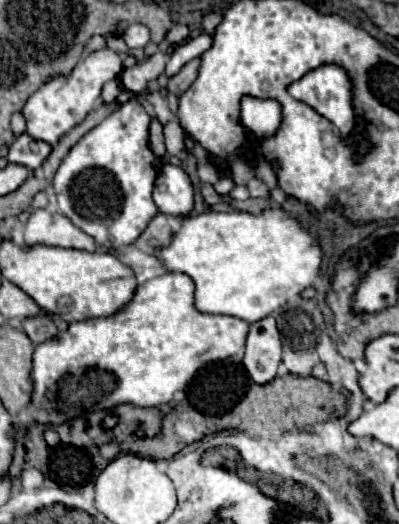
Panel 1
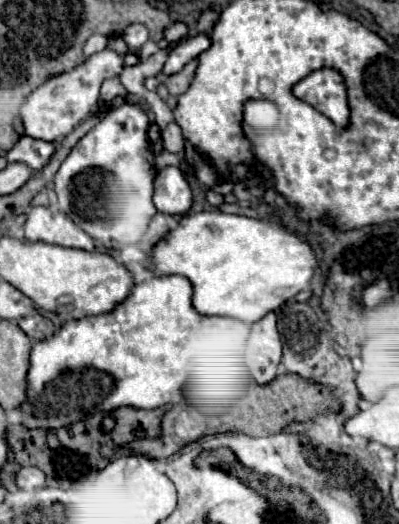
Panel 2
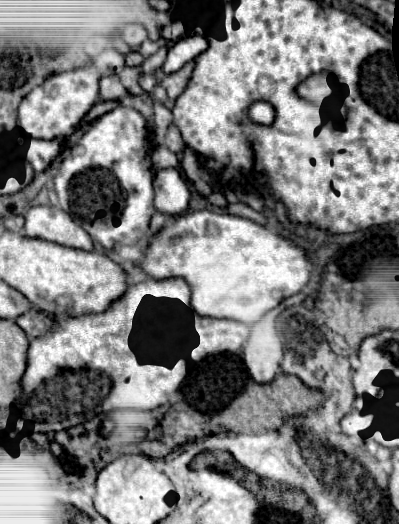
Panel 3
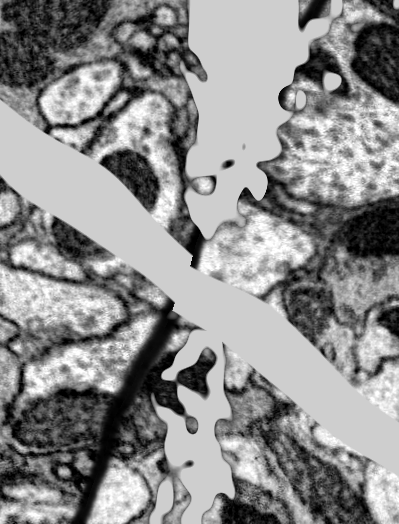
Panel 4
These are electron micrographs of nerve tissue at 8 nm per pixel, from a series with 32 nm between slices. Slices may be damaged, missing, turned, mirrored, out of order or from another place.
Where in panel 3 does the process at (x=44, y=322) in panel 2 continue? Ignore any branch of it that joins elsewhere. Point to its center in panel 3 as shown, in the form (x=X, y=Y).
(x=35, y=325)

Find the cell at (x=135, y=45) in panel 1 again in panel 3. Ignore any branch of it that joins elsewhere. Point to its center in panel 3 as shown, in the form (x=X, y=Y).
(x=134, y=35)

